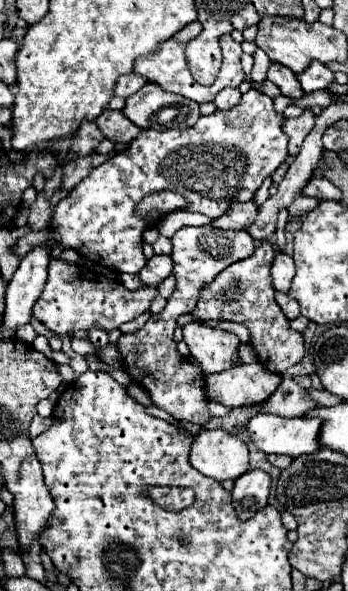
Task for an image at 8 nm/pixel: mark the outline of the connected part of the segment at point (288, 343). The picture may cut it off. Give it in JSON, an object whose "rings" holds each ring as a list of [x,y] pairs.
{"rings":[[[262,243],[248,259],[226,267],[212,283],[206,283],[198,293],[200,299],[190,313],[196,321],[236,321],[248,327],[250,345],[256,351],[258,361],[272,373],[284,373],[304,357],[304,339],[298,331],[288,331],[286,321],[280,321],[284,313],[274,301],[274,287],[270,267],[274,249],[270,243]]]}

